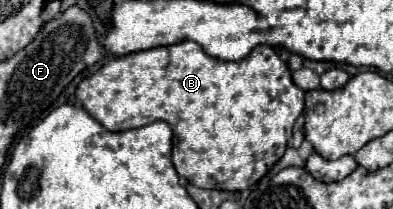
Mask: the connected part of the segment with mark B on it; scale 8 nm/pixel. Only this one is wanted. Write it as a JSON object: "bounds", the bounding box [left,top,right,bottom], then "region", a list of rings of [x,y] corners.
{"bounds":[75,40,305,190],"region":[[[191,40],[113,58],[79,82],[75,98],[103,128],[109,128],[109,132],[123,132],[165,120],[173,130],[173,164],[177,174],[197,188],[215,190],[245,190],[261,180],[285,154],[293,124],[305,104],[305,92],[293,84],[289,66],[271,46],[257,46],[247,58],[227,62],[207,56],[203,48]]]}

